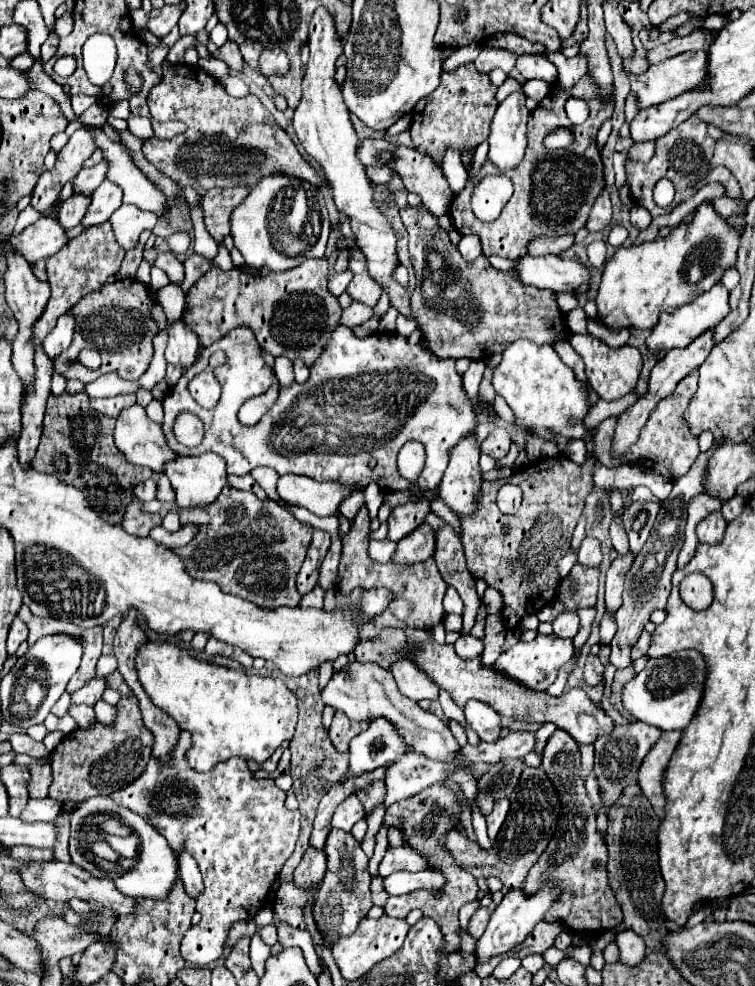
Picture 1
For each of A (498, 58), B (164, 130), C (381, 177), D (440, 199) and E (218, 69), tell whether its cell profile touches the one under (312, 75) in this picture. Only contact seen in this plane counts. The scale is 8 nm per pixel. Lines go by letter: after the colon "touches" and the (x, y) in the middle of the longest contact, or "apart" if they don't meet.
A: apart
B: apart
C: touches (367, 176)
D: touches (358, 157)
E: apart

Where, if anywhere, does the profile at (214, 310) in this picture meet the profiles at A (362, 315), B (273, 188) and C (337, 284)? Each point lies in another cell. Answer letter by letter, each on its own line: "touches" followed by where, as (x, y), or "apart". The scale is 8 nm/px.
A: touches (340, 315)
B: touches (287, 268)
C: touches (328, 289)

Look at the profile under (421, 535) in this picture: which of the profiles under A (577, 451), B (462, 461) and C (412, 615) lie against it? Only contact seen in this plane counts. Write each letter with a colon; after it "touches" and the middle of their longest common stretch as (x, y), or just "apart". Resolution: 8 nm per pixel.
A: apart
B: apart
C: touches (412, 563)

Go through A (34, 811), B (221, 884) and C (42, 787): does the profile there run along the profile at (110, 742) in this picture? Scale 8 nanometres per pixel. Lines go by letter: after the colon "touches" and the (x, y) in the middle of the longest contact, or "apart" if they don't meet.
A: touches (56, 799)
B: touches (133, 780)
C: touches (52, 778)

